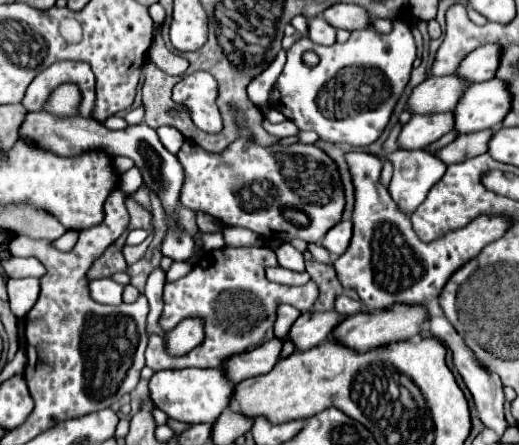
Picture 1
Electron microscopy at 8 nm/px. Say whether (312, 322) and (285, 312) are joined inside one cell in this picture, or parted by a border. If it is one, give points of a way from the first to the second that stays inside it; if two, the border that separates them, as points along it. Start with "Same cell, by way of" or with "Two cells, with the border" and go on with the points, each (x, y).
Two cells, with the border (282, 338), (285, 338), (287, 336), (287, 333), (289, 332), (291, 325), (295, 322), (295, 319), (297, 319), (297, 317), (301, 315), (301, 313)

